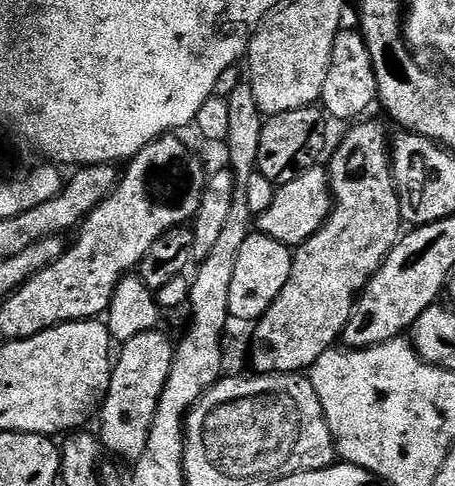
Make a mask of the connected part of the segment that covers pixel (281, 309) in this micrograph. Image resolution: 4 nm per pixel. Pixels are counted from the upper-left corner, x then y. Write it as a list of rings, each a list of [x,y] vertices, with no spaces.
[[[359,121],[354,124],[355,127],[343,140],[339,143],[339,148],[331,155],[331,167],[329,166],[329,180],[331,182],[331,198],[333,206],[331,214],[321,225],[315,235],[309,237],[305,242],[300,243],[294,248],[291,256],[291,272],[289,273],[289,281],[285,281],[285,289],[281,289],[281,293],[273,301],[273,305],[269,305],[269,309],[254,324],[255,336],[251,339],[251,363],[256,372],[261,375],[290,375],[292,373],[303,373],[310,369],[317,361],[317,357],[321,357],[321,353],[332,350],[340,342],[345,325],[349,321],[349,313],[353,309],[359,292],[366,287],[367,282],[379,271],[379,266],[387,260],[387,254],[392,251],[401,238],[401,230],[404,226],[401,217],[401,209],[397,201],[395,193],[395,181],[391,177],[391,157],[389,154],[389,135],[387,139],[387,131],[379,123],[363,123],[367,121]]]

